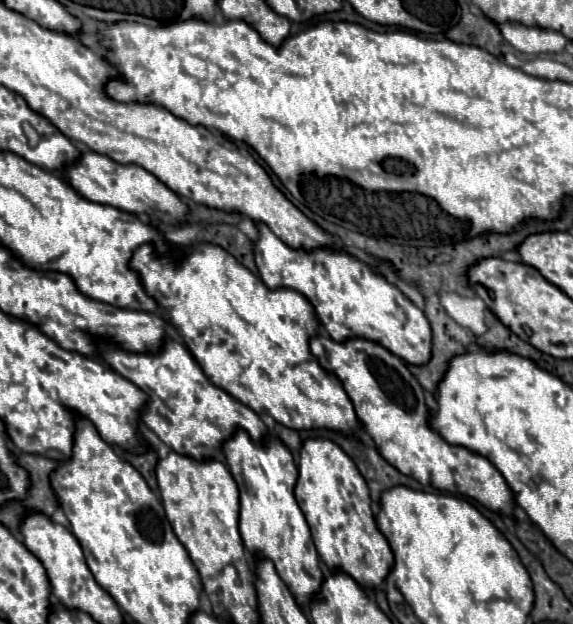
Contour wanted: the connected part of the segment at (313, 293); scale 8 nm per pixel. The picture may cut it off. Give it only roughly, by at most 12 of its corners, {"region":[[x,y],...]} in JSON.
{"region":[[264,223],[256,265],[328,335],[426,365],[432,329],[396,285],[348,253],[302,251]]}

